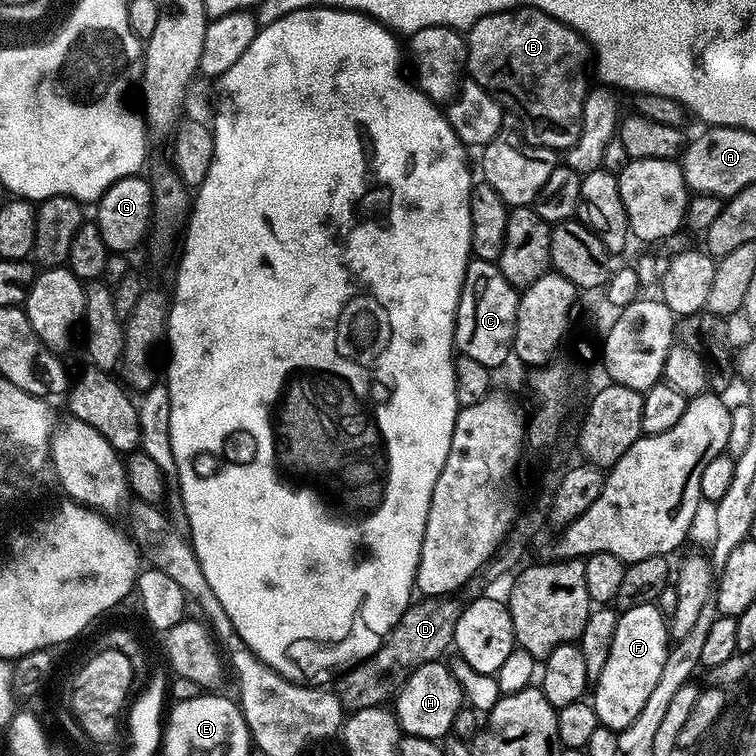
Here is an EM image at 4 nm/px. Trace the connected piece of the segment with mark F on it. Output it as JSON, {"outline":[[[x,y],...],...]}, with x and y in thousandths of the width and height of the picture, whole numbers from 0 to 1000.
{"outline":[[[856,799],[824,806],[816,813],[807,870],[802,870],[802,881],[780,921],[783,937],[800,963],[821,966],[833,960],[858,927],[865,907],[870,907],[886,858],[886,825],[870,806],[868,799]]]}

